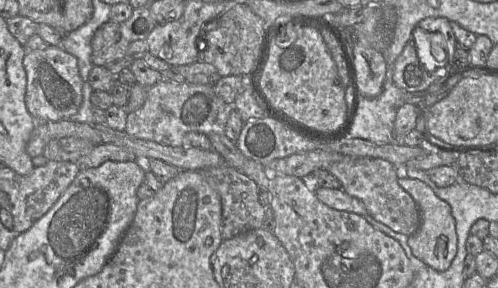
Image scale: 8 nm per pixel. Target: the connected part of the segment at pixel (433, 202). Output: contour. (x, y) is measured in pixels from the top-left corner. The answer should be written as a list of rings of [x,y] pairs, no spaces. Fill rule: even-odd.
[[[398,178],[398,183],[414,199],[421,214],[419,229],[408,237],[408,244],[414,256],[436,271],[446,271],[457,253],[455,219],[450,205],[437,197],[428,185],[418,179]]]

